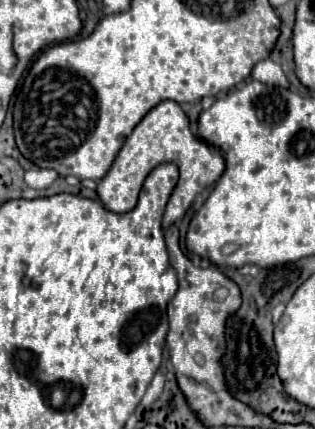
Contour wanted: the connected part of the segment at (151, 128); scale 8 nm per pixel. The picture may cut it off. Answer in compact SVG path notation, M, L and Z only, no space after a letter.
M164 100L158 106L154 106L140 122L138 126L132 130L132 134L126 138L122 150L118 152L114 164L110 166L108 174L98 182L98 198L104 204L106 210L116 212L116 214L124 214L132 210L132 198L130 198L130 188L142 186L144 178L148 176L148 170L152 170L154 166L162 164L162 162L176 162L178 170L180 170L180 178L178 184L172 192L172 196L166 205L162 218L162 227L168 228L170 224L174 224L176 220L180 220L184 216L184 212L190 208L192 200L196 198L196 194L200 194L206 186L212 186L218 176L222 176L224 172L224 156L218 148L206 144L204 140L196 138L190 128L188 128L188 118L182 112L178 102L172 100Z

